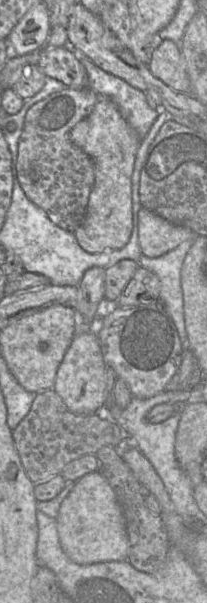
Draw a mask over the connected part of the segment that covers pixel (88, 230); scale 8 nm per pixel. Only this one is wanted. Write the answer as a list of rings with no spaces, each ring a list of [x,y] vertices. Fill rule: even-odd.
[[[99,97],[92,112],[69,132],[70,141],[83,150],[95,166],[95,181],[89,195],[86,215],[73,232],[81,248],[90,254],[99,254],[124,247],[132,234],[132,174],[141,137],[122,117],[117,105],[108,97]]]

